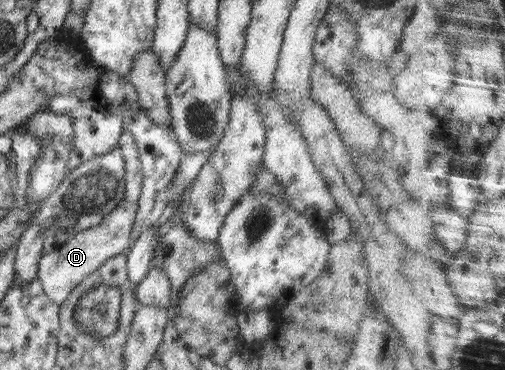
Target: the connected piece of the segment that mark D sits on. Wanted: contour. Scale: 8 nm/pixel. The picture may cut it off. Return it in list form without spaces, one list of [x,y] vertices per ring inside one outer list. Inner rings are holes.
[[[124,130],[119,138],[119,150],[124,159],[125,191],[119,205],[103,216],[102,222],[79,233],[73,233],[62,239],[53,250],[44,254],[39,261],[37,280],[40,282],[48,299],[56,305],[62,305],[70,292],[84,282],[92,272],[96,272],[110,258],[126,253],[131,240],[131,228],[138,210],[138,199],[141,193],[143,174],[137,144],[132,133]]]

